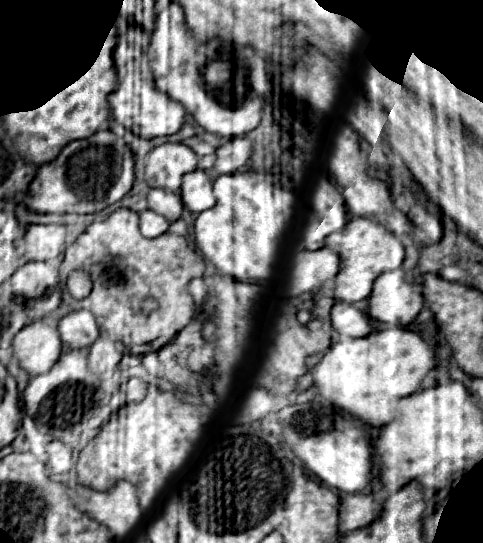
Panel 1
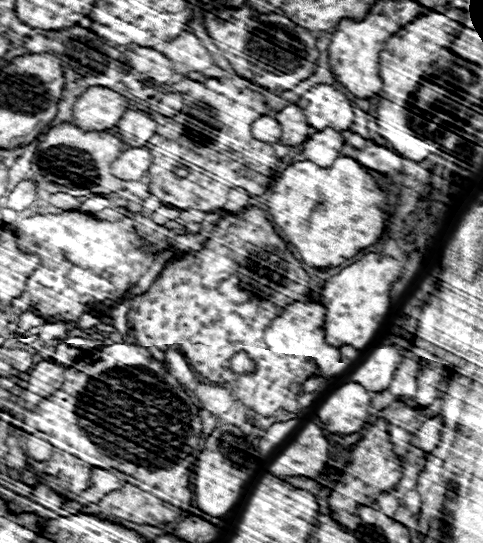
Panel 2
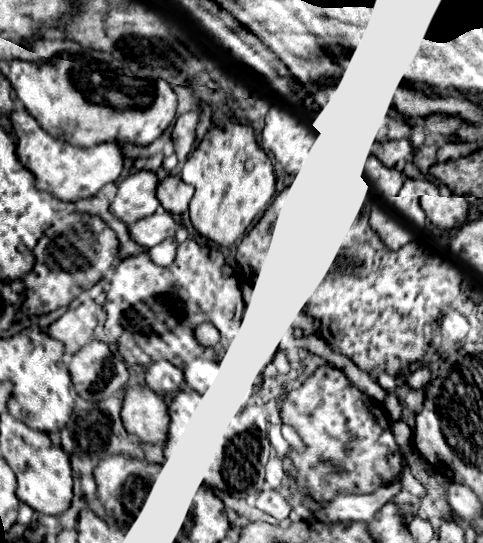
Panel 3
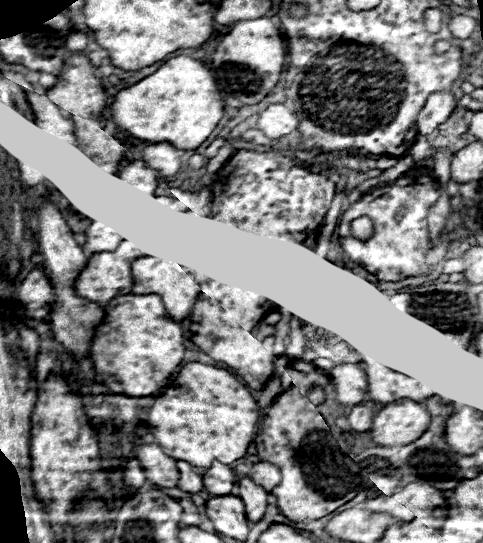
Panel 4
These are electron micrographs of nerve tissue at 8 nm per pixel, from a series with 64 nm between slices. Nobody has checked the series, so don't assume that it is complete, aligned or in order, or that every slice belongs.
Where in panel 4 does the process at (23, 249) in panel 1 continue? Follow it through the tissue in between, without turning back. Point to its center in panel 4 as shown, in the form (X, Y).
(366, 527)

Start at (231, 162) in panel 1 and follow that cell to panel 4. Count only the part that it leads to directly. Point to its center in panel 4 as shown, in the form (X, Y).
(160, 468)

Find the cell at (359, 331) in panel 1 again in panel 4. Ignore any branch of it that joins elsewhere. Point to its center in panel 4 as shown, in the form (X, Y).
(164, 158)

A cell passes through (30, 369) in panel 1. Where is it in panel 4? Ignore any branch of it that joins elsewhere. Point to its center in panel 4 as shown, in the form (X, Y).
(400, 422)

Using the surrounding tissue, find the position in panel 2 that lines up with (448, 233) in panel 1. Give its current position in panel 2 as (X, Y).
(429, 410)

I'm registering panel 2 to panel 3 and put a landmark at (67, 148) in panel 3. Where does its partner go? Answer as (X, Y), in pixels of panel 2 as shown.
(381, 51)

